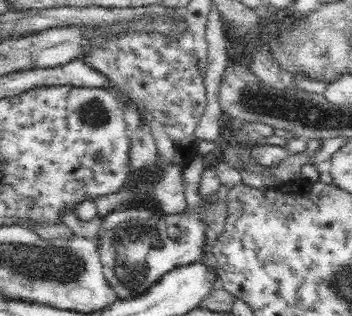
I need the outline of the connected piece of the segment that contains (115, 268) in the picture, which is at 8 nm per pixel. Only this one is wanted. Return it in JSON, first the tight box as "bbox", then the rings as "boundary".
{"bbox":[98,211,207,300],"boundary":[[[190,211],[183,215],[161,216],[157,221],[151,218],[132,219],[121,222],[116,228],[104,231],[99,239],[98,245],[100,256],[104,265],[104,274],[111,287],[116,291],[119,300],[135,299],[137,296],[146,294],[152,287],[160,282],[160,279],[167,275],[173,268],[180,268],[197,262],[201,255],[201,245],[203,245],[203,233],[207,225],[203,226],[203,216],[197,211]]]}

